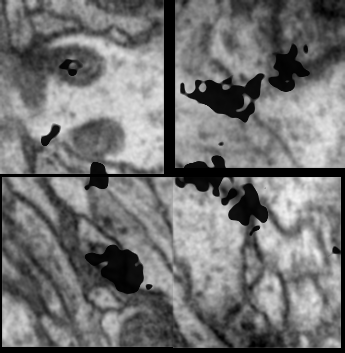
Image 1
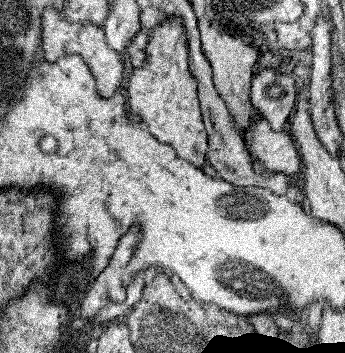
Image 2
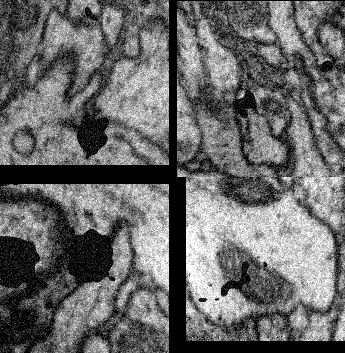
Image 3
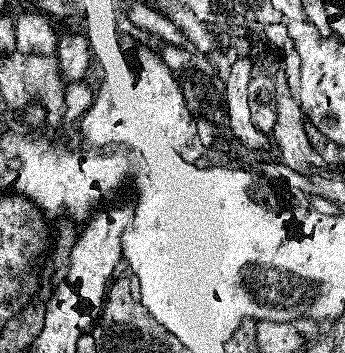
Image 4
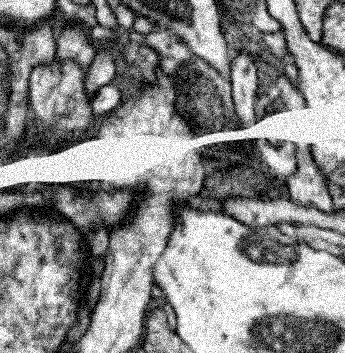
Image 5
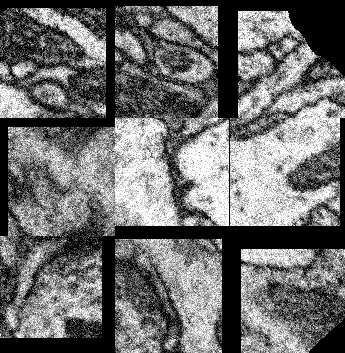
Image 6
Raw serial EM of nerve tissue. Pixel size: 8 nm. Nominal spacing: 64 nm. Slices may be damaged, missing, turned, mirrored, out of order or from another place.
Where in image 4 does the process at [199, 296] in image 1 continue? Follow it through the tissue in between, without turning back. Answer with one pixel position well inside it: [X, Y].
[149, 104]

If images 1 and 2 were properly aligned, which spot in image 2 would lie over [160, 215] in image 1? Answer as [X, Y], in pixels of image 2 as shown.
[206, 130]

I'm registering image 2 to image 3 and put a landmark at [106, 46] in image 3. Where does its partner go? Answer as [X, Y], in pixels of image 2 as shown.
[118, 60]

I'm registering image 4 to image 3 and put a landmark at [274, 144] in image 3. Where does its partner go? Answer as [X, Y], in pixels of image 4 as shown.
[263, 139]

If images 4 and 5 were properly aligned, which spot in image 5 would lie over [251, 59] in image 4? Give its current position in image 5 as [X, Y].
[250, 70]

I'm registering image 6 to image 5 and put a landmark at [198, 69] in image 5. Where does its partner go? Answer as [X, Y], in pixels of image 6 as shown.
[94, 74]

